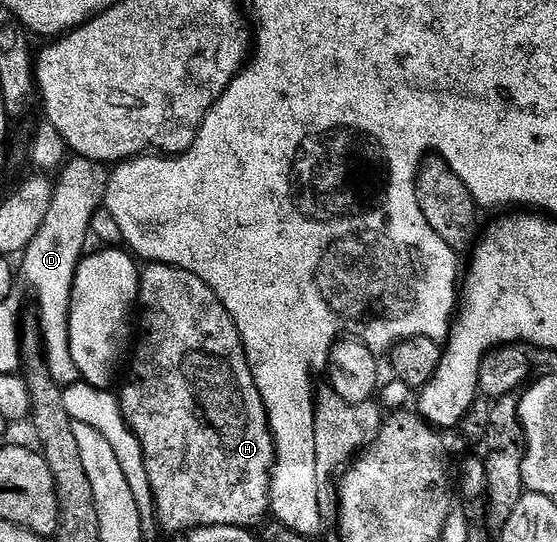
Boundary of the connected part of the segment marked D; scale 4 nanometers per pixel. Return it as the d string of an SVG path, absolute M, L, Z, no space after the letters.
M81 158L73 159L71 162L61 173L63 176L56 180L52 206L48 210L48 218L44 218L44 226L40 226L36 238L28 241L20 256L20 261L22 260L21 279L23 276L27 285L42 288L42 296L61 296L65 302L69 301L70 292L74 288L74 275L78 269L78 263L87 251L86 236L91 235L91 220L103 203L104 190L110 187L110 172L103 165Z

